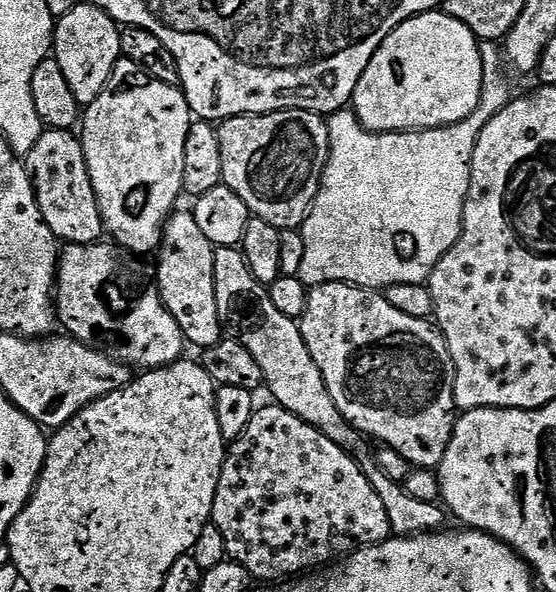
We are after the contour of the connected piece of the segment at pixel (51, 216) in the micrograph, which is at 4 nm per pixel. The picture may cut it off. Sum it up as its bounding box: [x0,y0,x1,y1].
[24,130,104,244]

